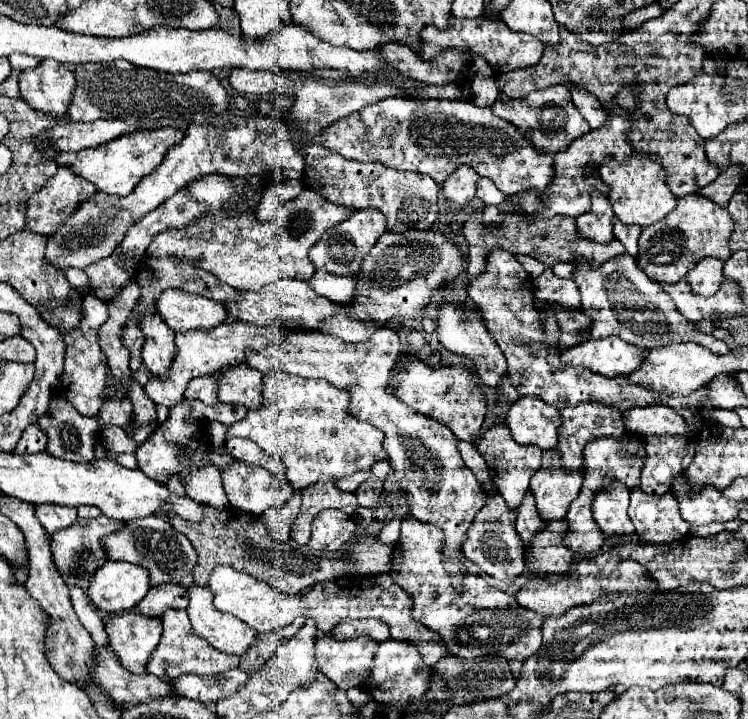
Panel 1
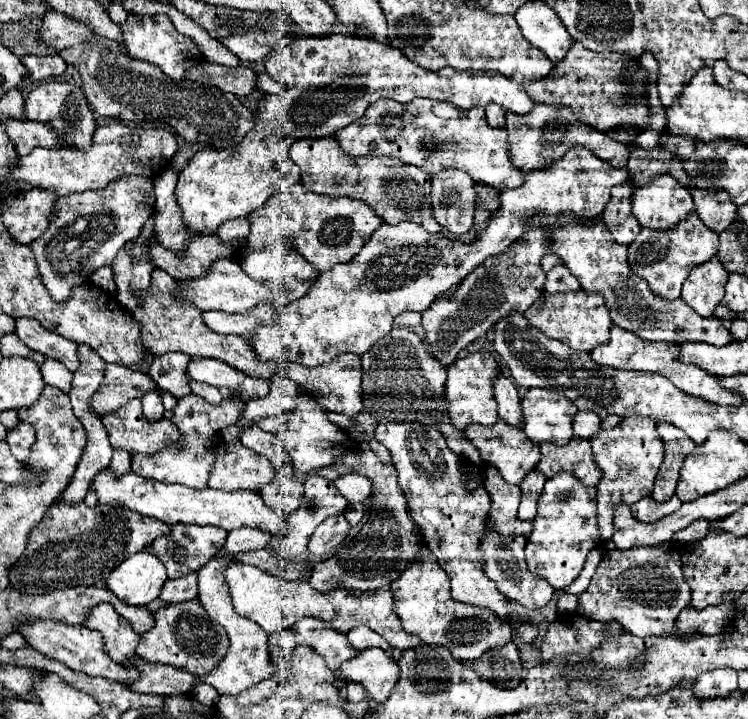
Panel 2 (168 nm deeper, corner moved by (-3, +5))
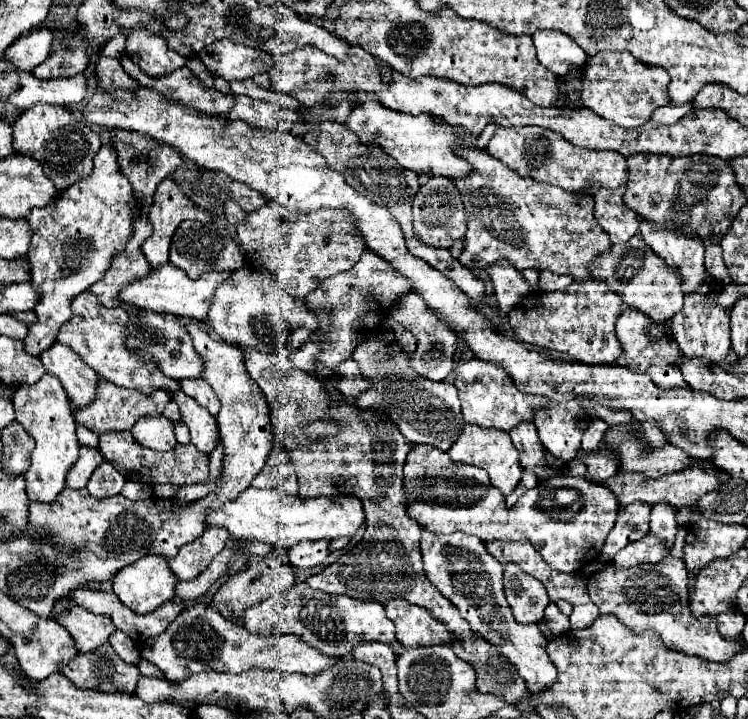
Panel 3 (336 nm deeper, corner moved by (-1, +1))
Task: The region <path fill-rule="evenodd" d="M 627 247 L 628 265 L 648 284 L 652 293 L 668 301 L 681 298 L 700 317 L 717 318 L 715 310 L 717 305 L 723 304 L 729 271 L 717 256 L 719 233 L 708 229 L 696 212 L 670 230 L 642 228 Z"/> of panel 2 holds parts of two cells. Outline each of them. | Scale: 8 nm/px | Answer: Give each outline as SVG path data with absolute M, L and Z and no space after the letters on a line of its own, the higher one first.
M693 212L689 214L688 218L685 218L685 221L670 230L642 228L635 241L632 241L632 244L627 245L627 247L628 265L631 266L633 273L648 284L652 293L661 299L674 301L681 298L683 283L691 270L717 256L719 233L708 229L698 219L696 212Z
M718 256L697 265L688 274L681 289L681 299L700 317L717 318L717 305L723 304L729 271Z

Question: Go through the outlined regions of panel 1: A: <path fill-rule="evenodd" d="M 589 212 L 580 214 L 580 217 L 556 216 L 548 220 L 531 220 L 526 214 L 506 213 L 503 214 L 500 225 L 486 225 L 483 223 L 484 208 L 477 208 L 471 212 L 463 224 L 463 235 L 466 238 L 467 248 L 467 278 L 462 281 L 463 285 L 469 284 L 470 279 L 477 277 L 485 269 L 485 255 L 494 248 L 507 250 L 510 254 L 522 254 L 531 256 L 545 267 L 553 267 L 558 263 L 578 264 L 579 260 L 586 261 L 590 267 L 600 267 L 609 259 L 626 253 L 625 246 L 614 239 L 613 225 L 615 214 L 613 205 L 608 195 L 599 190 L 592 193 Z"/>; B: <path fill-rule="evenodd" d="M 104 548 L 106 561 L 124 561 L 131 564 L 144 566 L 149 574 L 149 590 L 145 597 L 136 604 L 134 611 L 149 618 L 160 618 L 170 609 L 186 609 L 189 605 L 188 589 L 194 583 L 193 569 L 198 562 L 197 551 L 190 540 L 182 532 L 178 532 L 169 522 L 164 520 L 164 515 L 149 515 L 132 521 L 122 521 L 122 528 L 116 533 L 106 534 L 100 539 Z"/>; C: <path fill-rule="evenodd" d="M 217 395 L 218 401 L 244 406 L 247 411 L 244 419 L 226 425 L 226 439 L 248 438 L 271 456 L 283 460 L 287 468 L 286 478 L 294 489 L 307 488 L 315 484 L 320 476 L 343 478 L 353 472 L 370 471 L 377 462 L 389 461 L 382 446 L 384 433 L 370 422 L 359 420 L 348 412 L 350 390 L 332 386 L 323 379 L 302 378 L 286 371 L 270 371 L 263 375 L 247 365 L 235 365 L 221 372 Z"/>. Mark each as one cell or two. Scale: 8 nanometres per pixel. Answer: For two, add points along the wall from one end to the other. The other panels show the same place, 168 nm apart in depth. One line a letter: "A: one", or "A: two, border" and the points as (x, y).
A: two, border (575, 218), (576, 230), (582, 237), (598, 242), (613, 240)
B: two, border (150, 586), (172, 582), (187, 589)
C: two, border (264, 375), (260, 391), (261, 404), (255, 410), (247, 412)

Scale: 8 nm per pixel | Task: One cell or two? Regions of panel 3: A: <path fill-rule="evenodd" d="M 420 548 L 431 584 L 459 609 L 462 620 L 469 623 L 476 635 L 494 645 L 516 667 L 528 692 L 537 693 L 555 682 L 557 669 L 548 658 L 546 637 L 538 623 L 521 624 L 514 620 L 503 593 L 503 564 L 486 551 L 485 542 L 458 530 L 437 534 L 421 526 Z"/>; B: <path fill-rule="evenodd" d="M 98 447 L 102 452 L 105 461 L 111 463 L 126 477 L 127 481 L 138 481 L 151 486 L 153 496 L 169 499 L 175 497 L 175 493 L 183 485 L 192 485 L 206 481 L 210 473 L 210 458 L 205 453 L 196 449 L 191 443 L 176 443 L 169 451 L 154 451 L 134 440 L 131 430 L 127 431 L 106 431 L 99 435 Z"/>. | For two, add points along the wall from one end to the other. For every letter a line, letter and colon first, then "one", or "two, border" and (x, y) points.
A: one
B: two, border (151, 486), (160, 482), (169, 482), (180, 486)

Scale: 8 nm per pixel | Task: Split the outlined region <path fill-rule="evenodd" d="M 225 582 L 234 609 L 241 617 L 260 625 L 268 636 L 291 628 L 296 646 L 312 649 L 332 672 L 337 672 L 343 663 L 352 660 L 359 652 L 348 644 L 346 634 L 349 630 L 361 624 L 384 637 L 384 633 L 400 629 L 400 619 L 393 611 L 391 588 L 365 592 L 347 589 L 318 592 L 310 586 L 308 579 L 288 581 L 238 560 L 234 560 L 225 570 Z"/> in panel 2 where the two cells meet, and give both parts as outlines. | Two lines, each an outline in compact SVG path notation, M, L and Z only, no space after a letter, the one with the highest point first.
M234 560L225 570L225 582L228 584L229 596L232 598L234 609L241 617L247 617L247 619L260 625L268 633L268 636L287 630L292 625L295 625L295 622L299 621L300 618L306 617L320 619L326 625L331 626L331 629L339 630L343 634L349 633L349 630L355 629L359 624L370 628L371 632L375 632L375 634L380 633L382 637L388 631L398 631L400 629L400 619L393 611L394 600L391 588L381 588L365 592L347 589L336 589L327 591L327 593L318 592L316 588L310 586L308 579L288 581L281 579L277 575L262 571L262 569L254 567L254 565L241 563L238 560Z
M300 618L292 625L291 632L295 634L296 646L312 649L332 672L337 672L343 663L352 660L359 652L348 644L346 634L331 629L320 619Z

